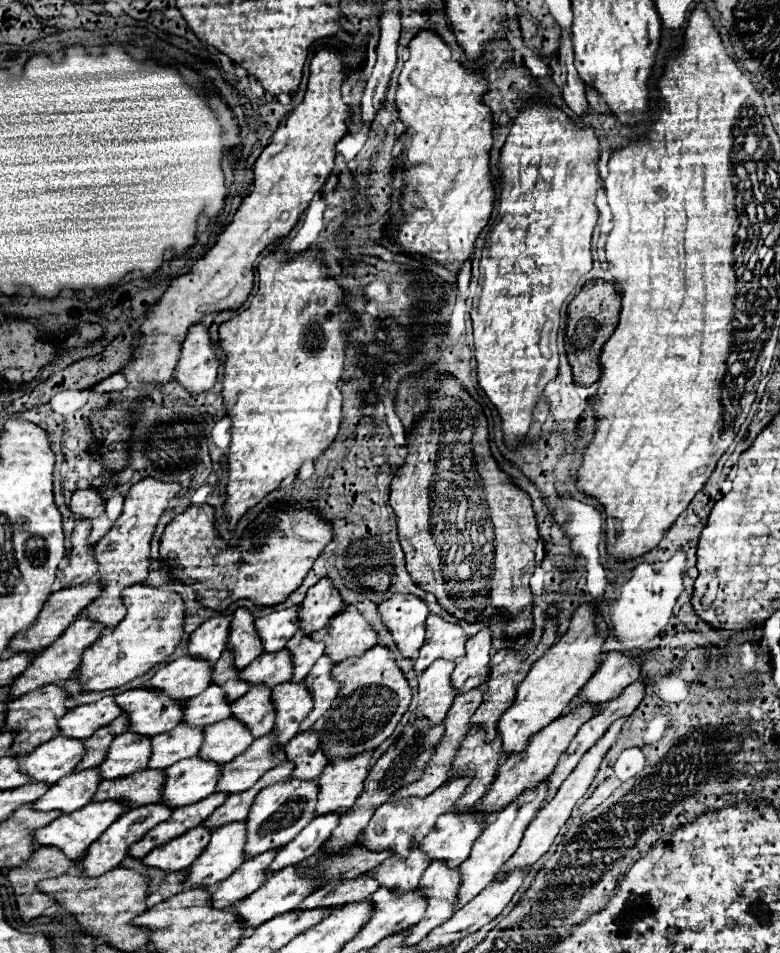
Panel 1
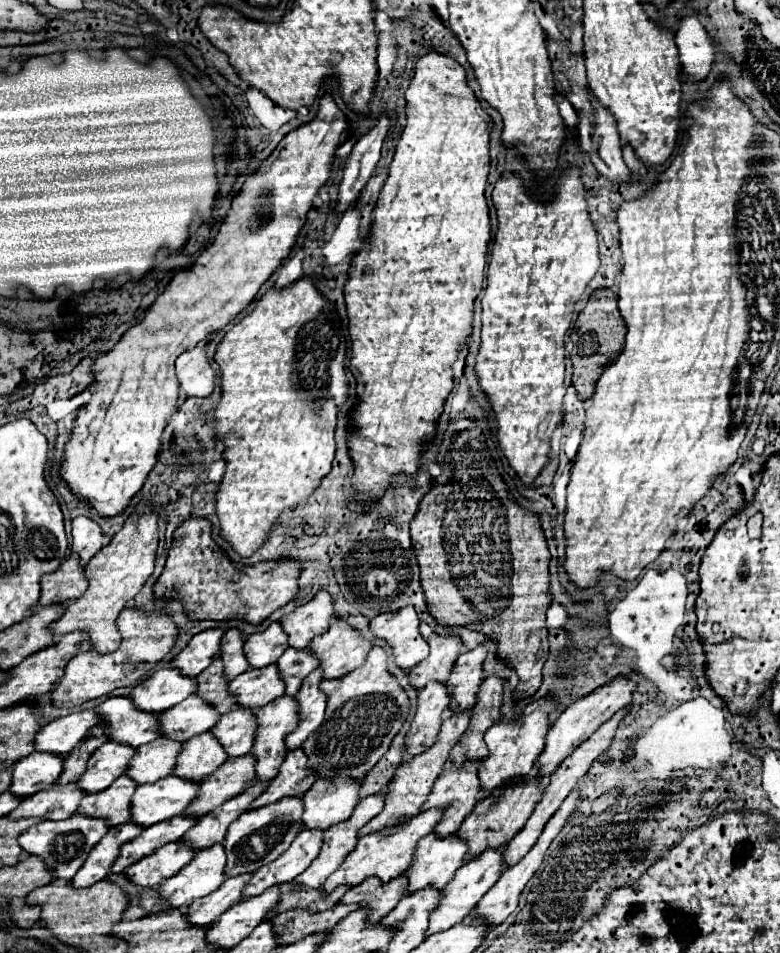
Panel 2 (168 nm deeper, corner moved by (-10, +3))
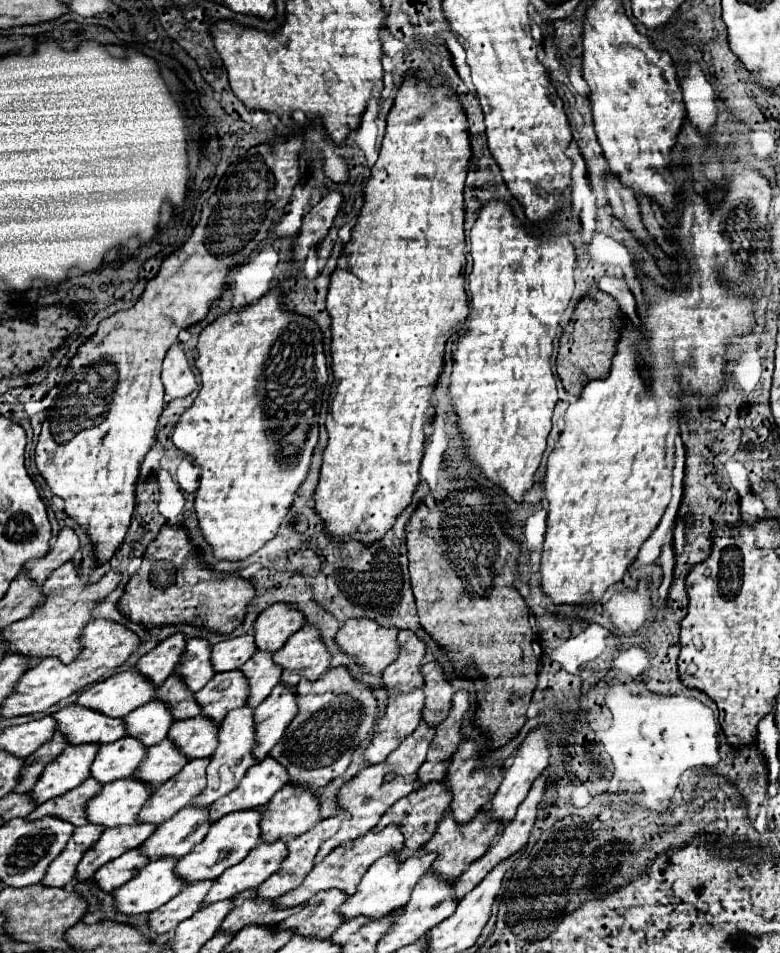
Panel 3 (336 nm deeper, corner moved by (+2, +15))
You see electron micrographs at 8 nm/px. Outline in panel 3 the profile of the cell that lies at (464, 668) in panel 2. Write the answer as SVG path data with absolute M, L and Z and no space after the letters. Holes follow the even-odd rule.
M429 661L423 665L423 677L425 677L425 709L423 709L423 719L437 727L451 711L451 699L455 695L455 689L451 681L443 679L445 671L439 661Z

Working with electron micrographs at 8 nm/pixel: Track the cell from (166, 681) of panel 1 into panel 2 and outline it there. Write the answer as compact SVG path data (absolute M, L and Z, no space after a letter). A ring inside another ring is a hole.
M165 667L155 671L149 679L135 685L127 695L137 709L147 713L163 713L195 693L195 679L183 677L177 669Z

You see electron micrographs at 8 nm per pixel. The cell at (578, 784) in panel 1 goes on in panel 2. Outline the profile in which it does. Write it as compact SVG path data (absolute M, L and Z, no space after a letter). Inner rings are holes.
M573 789L571 793L569 793L569 797L563 801L563 805L561 805L561 809L557 809L557 813L549 819L549 823L545 825L545 829L543 829L543 833L541 833L541 837L537 839L537 843L535 843L535 847L517 863L517 865L513 865L511 869L507 869L505 873L503 873L503 877L499 877L499 881L493 885L493 889L489 889L489 893L483 897L483 901L479 901L479 905L473 909L473 917L477 919L477 921L481 921L481 923L485 923L485 925L489 925L489 927L497 927L497 925L501 925L513 911L515 911L515 907L517 907L517 901L519 901L519 895L521 895L521 891L523 891L523 887L527 885L527 881L533 877L533 873L541 867L541 861L543 861L543 855L545 855L545 851L549 849L549 845L551 845L551 841L555 839L555 835L561 831L561 827L565 825L565 821L569 819L569 815L573 813L573 809L575 809L575 801L577 801L577 797L579 797L579 789Z

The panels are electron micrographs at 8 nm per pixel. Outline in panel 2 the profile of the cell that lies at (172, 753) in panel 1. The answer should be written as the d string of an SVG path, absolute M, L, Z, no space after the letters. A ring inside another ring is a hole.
M163 737L151 741L151 745L141 745L135 749L135 757L129 761L125 775L137 781L137 785L159 781L159 777L171 775L181 747L181 743Z

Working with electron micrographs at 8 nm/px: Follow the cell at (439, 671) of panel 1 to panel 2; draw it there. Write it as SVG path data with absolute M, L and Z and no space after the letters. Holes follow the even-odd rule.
M429 683L425 689L419 691L417 711L405 735L405 755L407 757L415 757L427 751L435 743L439 725L445 717L449 703L451 703L451 697L443 683Z

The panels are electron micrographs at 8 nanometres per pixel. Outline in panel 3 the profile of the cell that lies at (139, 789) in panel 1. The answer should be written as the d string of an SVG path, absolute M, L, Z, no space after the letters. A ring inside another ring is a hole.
M89 777L83 785L55 797L49 799L45 803L41 803L29 817L45 817L45 815L57 815L63 817L65 821L71 821L73 825L85 825L87 823L87 803L99 795L103 789L103 783L95 781L93 777Z

